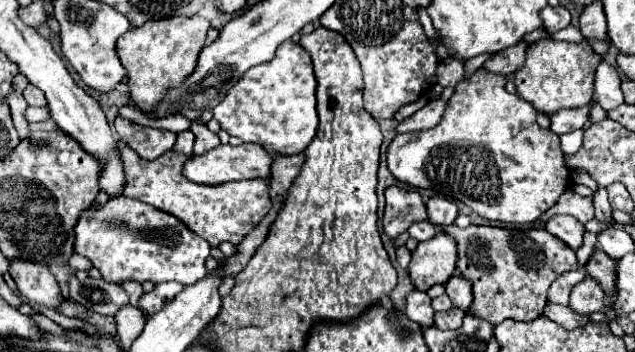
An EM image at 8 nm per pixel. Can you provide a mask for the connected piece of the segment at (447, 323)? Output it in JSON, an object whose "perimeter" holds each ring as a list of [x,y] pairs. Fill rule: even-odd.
{"perimeter":[[[453,307],[449,311],[435,313],[433,323],[435,323],[437,329],[459,329],[461,327],[461,321],[463,321],[463,315],[465,315],[465,311]]]}

